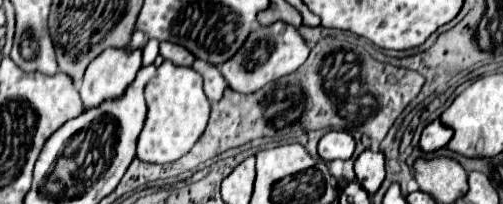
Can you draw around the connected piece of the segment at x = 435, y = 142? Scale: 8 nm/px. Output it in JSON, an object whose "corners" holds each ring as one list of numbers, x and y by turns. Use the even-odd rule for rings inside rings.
{"corners":[[435,119,433,123,429,123,429,125,423,129,419,147,421,147,423,153,433,153,433,151,445,147,445,145,449,143,451,135,453,135,453,131,449,131,447,127,441,125,439,119]]}

